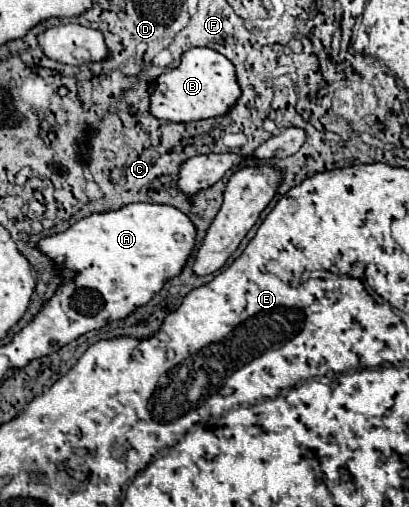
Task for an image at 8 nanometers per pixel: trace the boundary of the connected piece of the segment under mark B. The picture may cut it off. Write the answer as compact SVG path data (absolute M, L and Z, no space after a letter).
M189 48L177 68L155 80L155 88L149 94L149 112L171 122L193 122L225 114L239 96L241 88L235 80L235 68L223 54L211 48Z

